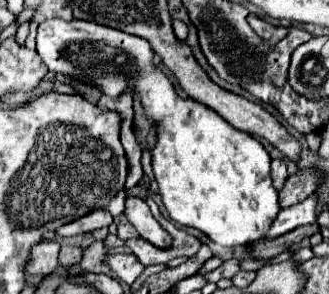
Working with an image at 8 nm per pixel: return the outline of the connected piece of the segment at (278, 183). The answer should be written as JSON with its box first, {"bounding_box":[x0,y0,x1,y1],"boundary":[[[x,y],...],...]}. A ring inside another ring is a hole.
{"bounding_box":[272,159,288,191],"boundary":[[[272,159],[272,187],[276,191],[282,191],[284,189],[284,183],[288,179],[288,173],[286,173],[286,165],[282,159]]]}

